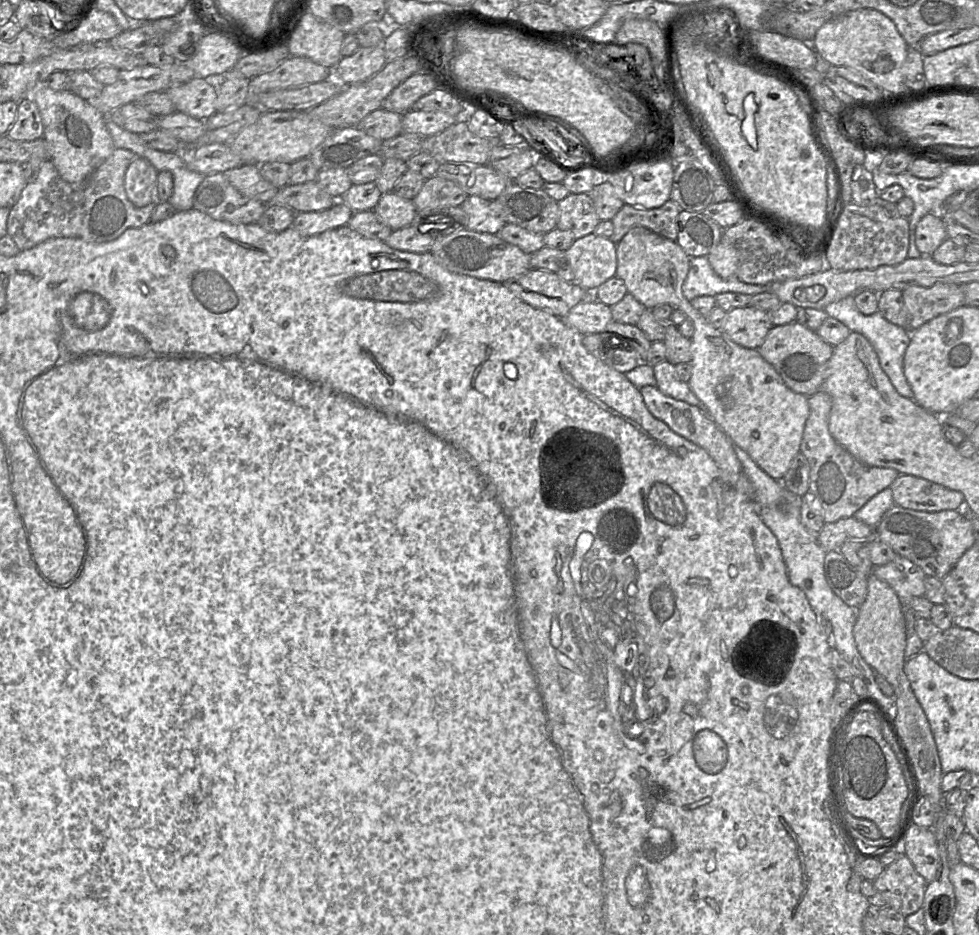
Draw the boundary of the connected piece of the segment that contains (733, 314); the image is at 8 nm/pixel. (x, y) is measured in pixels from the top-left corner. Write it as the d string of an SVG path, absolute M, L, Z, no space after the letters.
M747 306L727 312L721 330L736 344L758 349L772 327L773 323L767 312Z

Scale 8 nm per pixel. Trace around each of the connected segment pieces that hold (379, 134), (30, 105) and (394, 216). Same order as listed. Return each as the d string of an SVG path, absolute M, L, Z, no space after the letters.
M379 108L368 114L358 125L368 135L386 140L402 133L402 114Z
M30 98L18 101L16 121L6 134L17 141L32 141L43 137L43 123L36 103Z
M392 191L382 194L373 211L392 231L410 226L418 221L418 213L413 201L400 197Z

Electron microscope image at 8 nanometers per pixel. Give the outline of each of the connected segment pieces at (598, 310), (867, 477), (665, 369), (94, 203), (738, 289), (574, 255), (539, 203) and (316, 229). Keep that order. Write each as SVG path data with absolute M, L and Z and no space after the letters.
M596 298L576 304L561 319L582 334L601 333L613 320L611 307Z
M823 390L817 391L808 397L810 413L805 423L803 437L800 444L800 452L805 456L809 464L809 492L815 498L818 507L822 511L825 523L833 523L840 519L853 517L872 497L891 486L892 482L900 475L892 468L867 466L847 450L845 450L830 434L828 423L832 408L831 396Z
M663 361L653 367L657 388L665 395L676 400L697 406L706 412L701 401L695 396L689 385L678 379L675 365Z
M115 148L113 153L83 182L69 183L63 180L51 160L46 160L33 181L23 189L19 200L10 209L7 221L9 235L20 251L57 237L79 238L89 242L109 242L131 228L139 228L151 222L155 203L143 207L135 206L127 197L124 180L127 168L138 156L133 152Z
M707 256L690 257L690 268L682 286L682 293L688 301L700 296L716 296L727 292L754 296L767 291L769 284L754 285L742 282L737 277L719 277L712 269Z
M591 233L575 239L565 251L575 282L588 292L616 276L617 248L609 237Z
M510 181L497 201L502 208L506 223L515 223L542 234L557 228L558 201L542 188L535 189Z
M340 201L326 210L296 213L291 227L301 235L314 236L347 225L353 213L348 205Z

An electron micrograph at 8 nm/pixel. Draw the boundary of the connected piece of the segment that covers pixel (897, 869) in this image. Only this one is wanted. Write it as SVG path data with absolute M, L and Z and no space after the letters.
M905 854L886 867L873 884L886 900L886 906L905 917L922 907L927 882Z

